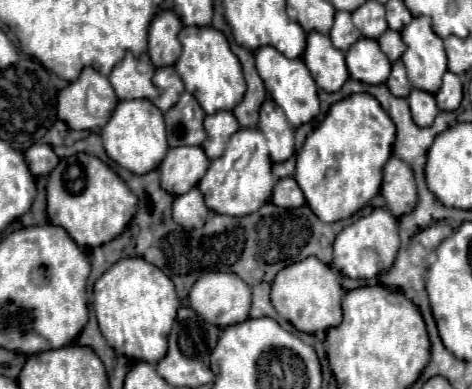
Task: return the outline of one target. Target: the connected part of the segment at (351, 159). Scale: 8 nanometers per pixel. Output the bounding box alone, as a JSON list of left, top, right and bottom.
[294,93,396,221]

